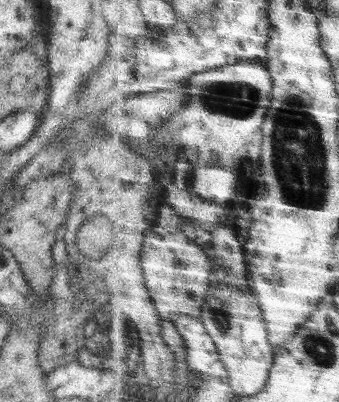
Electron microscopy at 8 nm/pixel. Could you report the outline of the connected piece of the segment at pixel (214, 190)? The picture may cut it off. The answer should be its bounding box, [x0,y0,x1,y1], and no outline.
[192,165,239,203]

